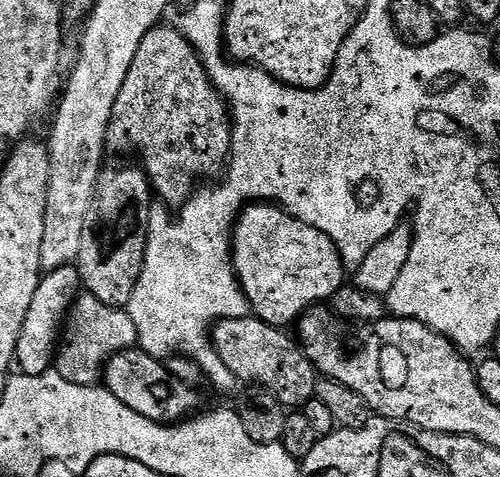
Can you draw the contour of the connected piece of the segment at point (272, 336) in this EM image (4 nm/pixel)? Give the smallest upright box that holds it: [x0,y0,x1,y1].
[210,317,318,409]

